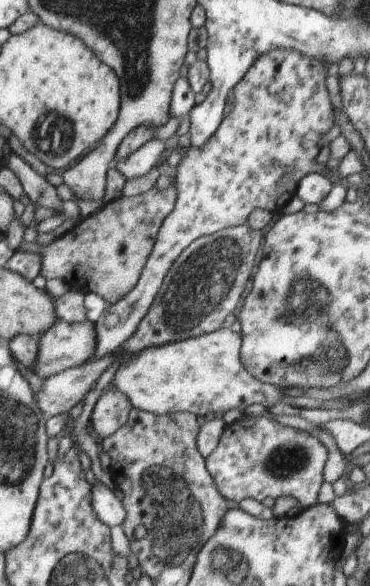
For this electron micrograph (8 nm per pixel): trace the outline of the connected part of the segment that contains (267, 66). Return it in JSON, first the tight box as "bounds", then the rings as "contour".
{"bounds":[88,49,344,362],"contour":[[[276,49],[260,56],[253,66],[245,73],[232,92],[232,108],[223,116],[218,130],[199,149],[190,147],[176,167],[176,175],[172,178],[175,188],[176,212],[164,220],[164,228],[160,228],[160,236],[156,237],[156,248],[151,248],[152,256],[148,256],[148,264],[144,272],[140,271],[140,284],[123,296],[120,304],[112,303],[103,312],[102,318],[96,320],[96,352],[88,362],[102,358],[109,352],[115,351],[142,322],[143,316],[151,308],[159,288],[163,284],[164,275],[170,270],[175,260],[182,254],[192,241],[204,235],[222,231],[226,227],[244,225],[247,216],[254,209],[264,209],[271,213],[280,212],[282,206],[292,198],[296,190],[296,182],[312,173],[322,174],[332,185],[344,183],[341,176],[334,170],[318,164],[316,156],[320,150],[320,138],[330,130],[334,116],[326,96],[324,78],[325,66],[316,59],[302,56],[296,51]]]}

